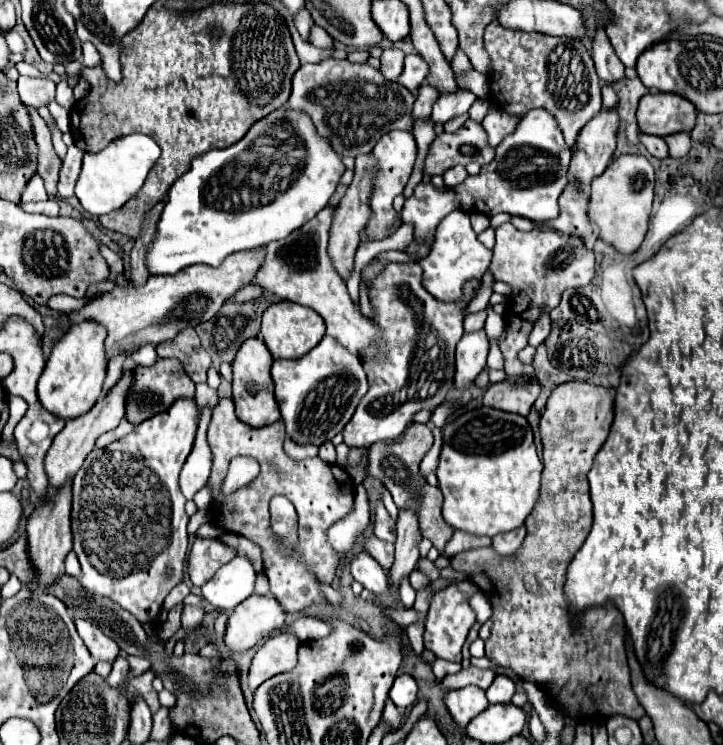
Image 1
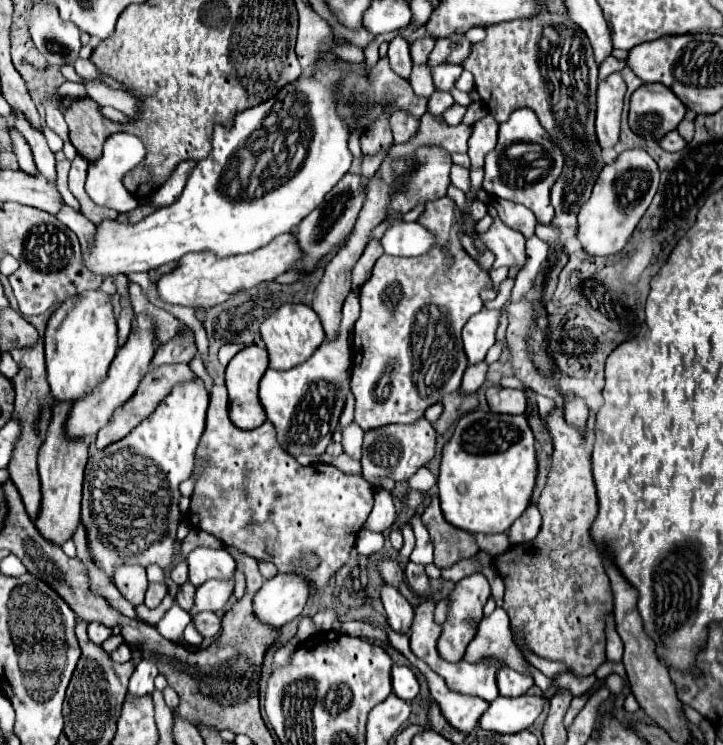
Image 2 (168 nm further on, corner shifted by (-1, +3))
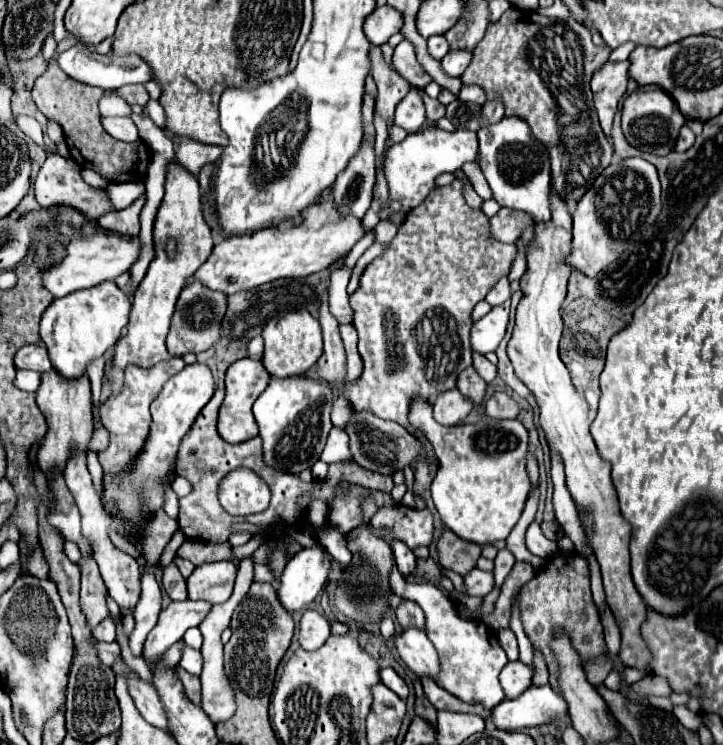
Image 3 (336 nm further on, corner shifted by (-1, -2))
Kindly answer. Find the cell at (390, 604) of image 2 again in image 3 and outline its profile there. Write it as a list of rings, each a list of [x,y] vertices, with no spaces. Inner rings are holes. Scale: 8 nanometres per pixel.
[[[404,627],[400,633],[394,635],[394,645],[404,663],[416,671],[418,675],[428,675],[434,679],[438,671],[438,655],[434,645],[426,637],[424,629],[418,627]]]

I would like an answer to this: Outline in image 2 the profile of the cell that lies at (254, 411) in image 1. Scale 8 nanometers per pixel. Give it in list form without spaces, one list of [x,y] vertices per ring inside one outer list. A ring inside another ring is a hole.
[[[248,346],[240,350],[226,368],[226,388],[228,388],[228,400],[230,400],[230,420],[236,428],[242,430],[254,430],[266,422],[264,408],[258,400],[258,382],[264,376],[268,368],[268,352],[260,346]]]

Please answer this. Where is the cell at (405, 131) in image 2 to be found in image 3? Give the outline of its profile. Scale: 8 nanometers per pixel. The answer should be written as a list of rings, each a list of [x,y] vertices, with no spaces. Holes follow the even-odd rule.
[[[412,87],[412,91],[398,103],[396,107],[396,117],[394,117],[394,125],[402,127],[408,135],[416,133],[424,127],[426,117],[424,117],[424,107],[422,107],[422,99],[418,95],[418,89]]]

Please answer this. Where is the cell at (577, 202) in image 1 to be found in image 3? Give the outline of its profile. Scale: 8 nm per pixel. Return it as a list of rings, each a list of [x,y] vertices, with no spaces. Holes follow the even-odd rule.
[[[510,7],[500,17],[498,23],[488,27],[484,39],[474,49],[470,65],[460,77],[464,85],[480,85],[488,101],[498,97],[508,117],[516,115],[530,125],[534,137],[540,143],[544,143],[544,147],[550,151],[552,187],[566,201],[570,213],[576,209],[582,195],[596,181],[596,177],[610,165],[610,159],[612,159],[612,147],[600,129],[600,123],[594,111],[592,91],[590,91],[592,75],[608,61],[608,55],[610,55],[610,47],[606,45],[596,47],[592,43],[590,31],[578,21],[574,21],[572,17],[566,17],[566,19],[544,17],[536,11]]]

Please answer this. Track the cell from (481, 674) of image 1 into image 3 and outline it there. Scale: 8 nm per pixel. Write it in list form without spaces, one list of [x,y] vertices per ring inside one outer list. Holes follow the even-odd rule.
[[[396,565],[390,571],[390,589],[396,595],[412,599],[422,607],[426,615],[426,635],[432,641],[440,659],[440,671],[436,675],[438,683],[442,683],[448,693],[464,703],[482,705],[484,709],[492,709],[494,705],[498,705],[504,699],[498,675],[508,663],[508,657],[500,647],[496,635],[482,621],[466,621],[456,617],[454,603],[436,585],[404,581]]]

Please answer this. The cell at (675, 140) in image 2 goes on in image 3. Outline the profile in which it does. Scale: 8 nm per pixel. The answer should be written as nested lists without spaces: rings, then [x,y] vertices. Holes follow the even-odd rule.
[[[684,125],[682,131],[680,131],[680,135],[678,135],[678,141],[676,141],[676,145],[674,145],[674,151],[686,151],[686,149],[690,149],[692,145],[694,145],[694,133]]]

